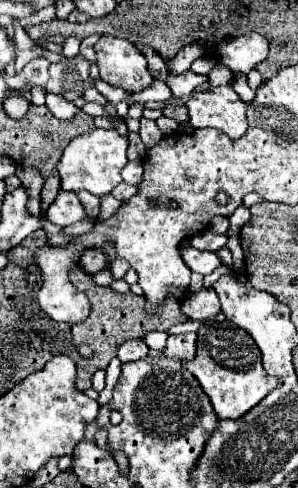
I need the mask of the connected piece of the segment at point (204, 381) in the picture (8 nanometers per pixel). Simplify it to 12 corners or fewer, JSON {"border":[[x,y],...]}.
{"border":[[230,321],[200,327],[198,379],[220,419],[278,387],[254,339]]}

